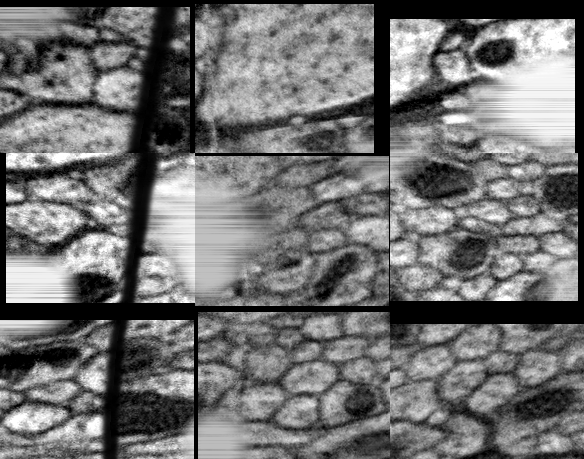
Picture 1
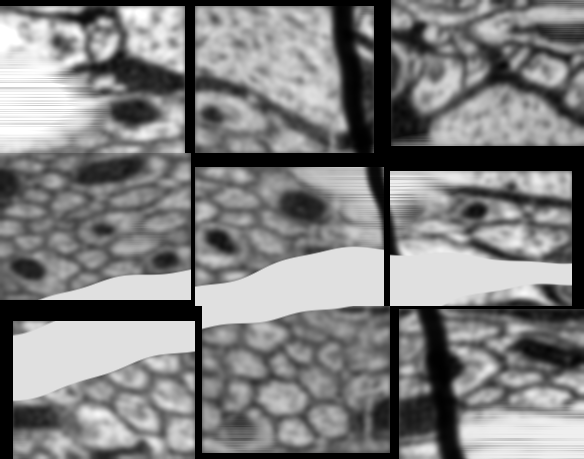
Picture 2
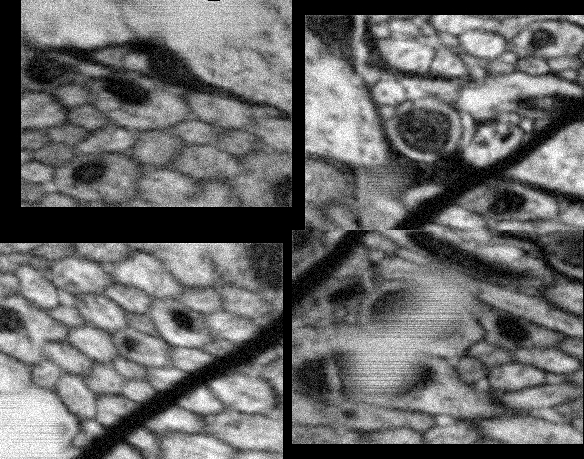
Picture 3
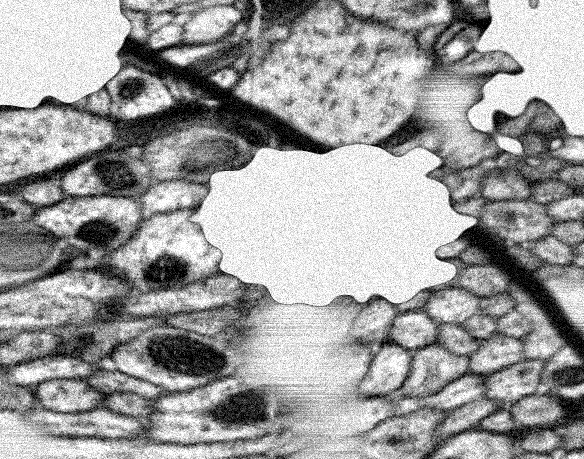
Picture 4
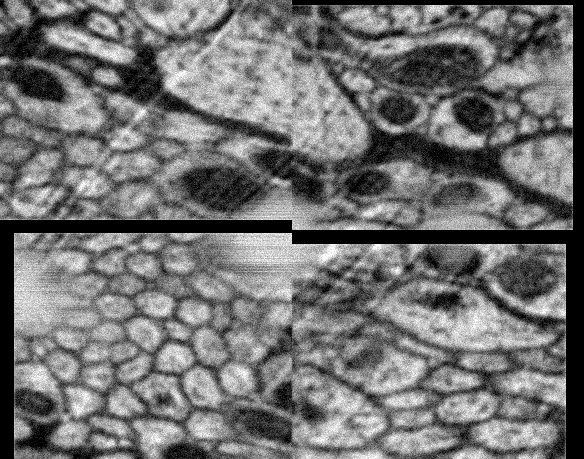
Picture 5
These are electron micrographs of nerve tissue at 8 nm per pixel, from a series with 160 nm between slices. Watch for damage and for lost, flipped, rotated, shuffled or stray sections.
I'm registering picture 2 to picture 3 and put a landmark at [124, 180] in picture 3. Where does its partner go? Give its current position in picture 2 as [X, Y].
[119, 175]

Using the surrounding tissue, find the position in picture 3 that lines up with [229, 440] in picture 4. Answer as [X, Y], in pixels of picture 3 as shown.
[382, 407]

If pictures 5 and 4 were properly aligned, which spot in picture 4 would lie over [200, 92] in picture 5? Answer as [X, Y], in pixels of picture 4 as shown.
[378, 122]

